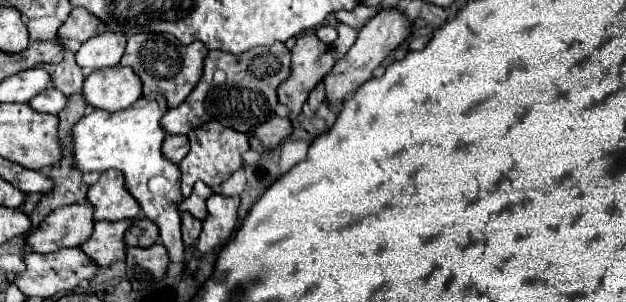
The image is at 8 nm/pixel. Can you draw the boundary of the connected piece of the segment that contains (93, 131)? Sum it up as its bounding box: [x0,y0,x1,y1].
[73,93,185,265]

